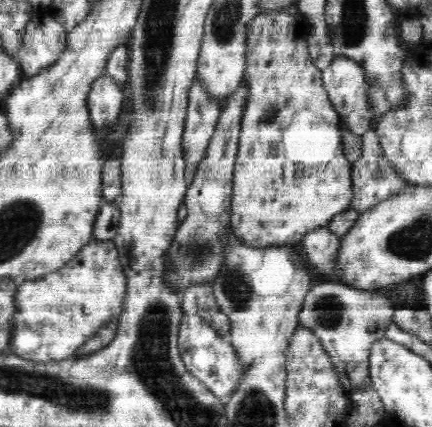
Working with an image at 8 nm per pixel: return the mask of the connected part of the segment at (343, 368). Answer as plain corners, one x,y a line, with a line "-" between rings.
330,281
315,282
306,294
302,309
298,314
299,325
309,329
322,342
326,353
330,356
335,370
340,376
341,384
346,391
360,389
367,384
369,377
369,357
372,344
385,335
388,325
393,323
393,300
386,294
370,293
342,284

